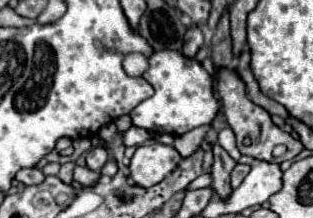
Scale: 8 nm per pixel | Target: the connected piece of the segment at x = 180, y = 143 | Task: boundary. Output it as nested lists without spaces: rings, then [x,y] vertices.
[[[199,126],[199,128],[193,128],[193,130],[177,136],[177,138],[175,138],[175,148],[179,150],[179,154],[181,154],[181,156],[193,154],[193,152],[201,146],[207,130],[209,130],[209,126]]]

